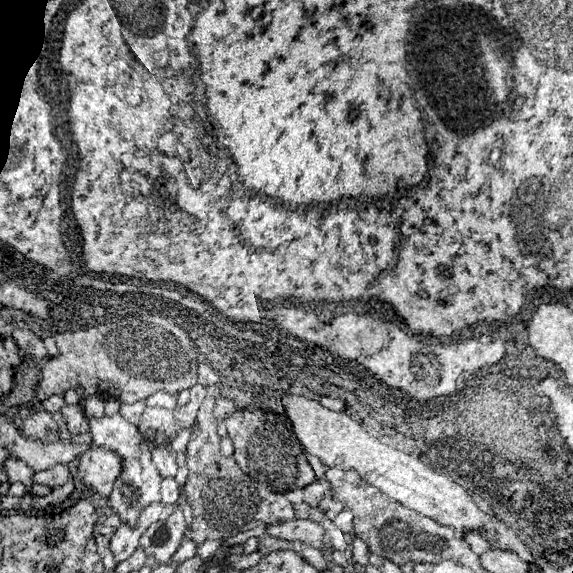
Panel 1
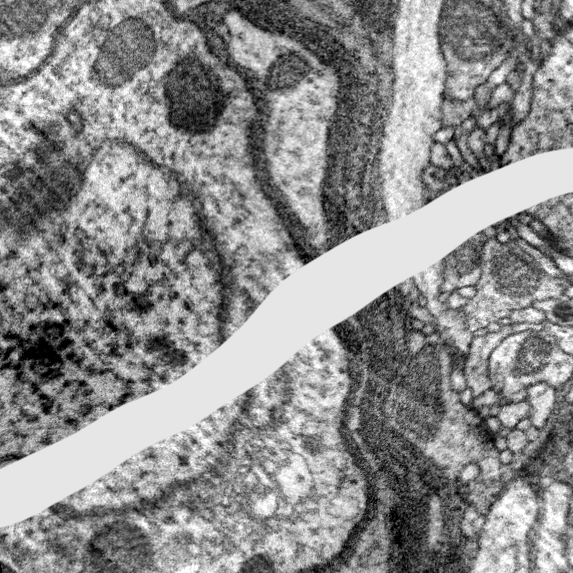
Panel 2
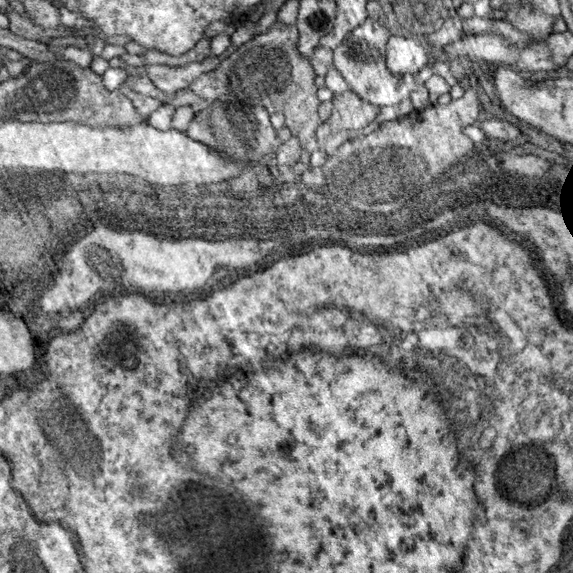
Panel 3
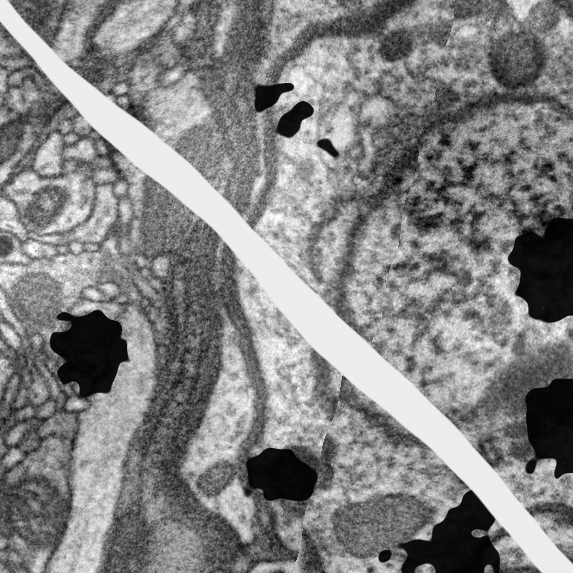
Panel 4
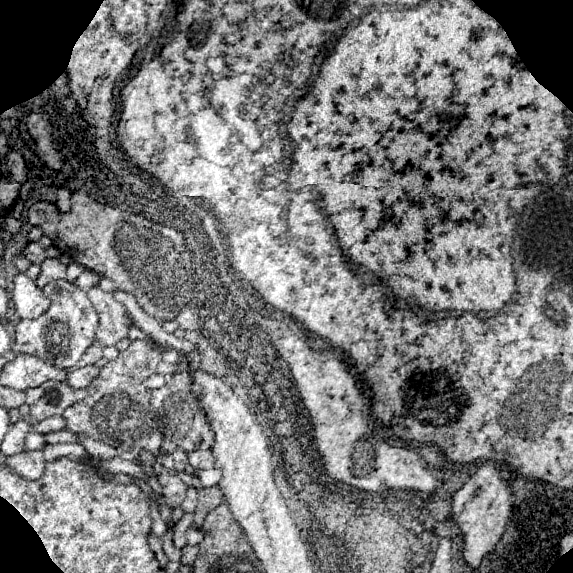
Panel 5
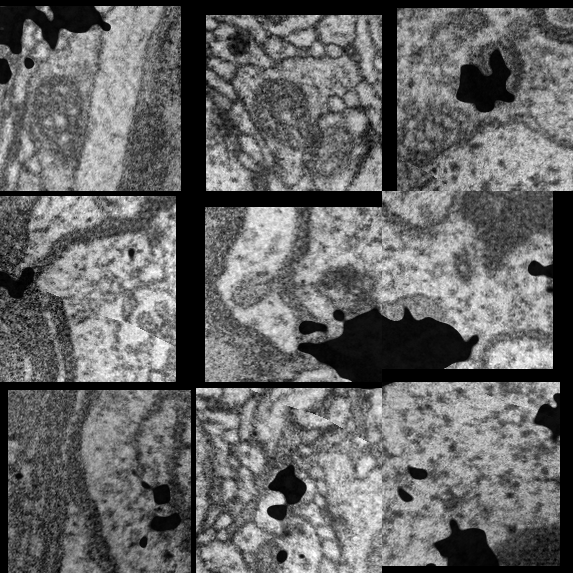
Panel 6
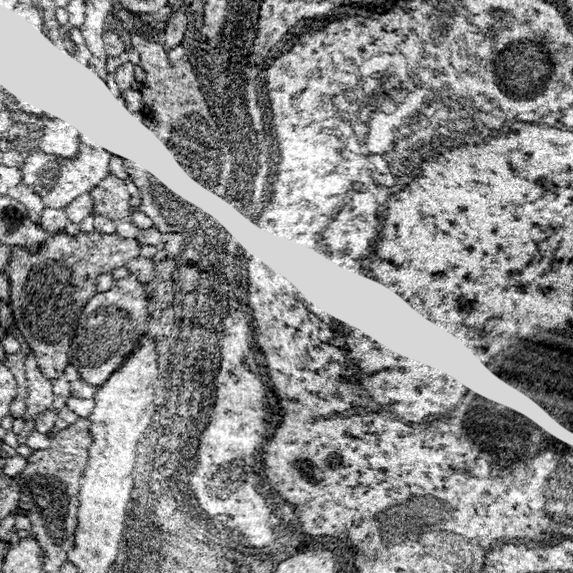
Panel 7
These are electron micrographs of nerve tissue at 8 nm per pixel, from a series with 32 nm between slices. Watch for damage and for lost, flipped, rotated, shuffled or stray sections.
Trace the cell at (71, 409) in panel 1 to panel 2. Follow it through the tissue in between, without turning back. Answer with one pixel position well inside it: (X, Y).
(517, 440)

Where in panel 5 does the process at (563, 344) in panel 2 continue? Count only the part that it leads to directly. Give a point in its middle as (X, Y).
(23, 372)

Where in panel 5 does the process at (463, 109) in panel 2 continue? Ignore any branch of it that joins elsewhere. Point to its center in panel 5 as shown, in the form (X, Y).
(209, 499)

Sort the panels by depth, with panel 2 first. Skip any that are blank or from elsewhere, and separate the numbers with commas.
2, 4, 5, 6, 3, 7, 1

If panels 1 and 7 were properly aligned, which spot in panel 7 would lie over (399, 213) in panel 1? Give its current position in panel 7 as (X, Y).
(369, 410)

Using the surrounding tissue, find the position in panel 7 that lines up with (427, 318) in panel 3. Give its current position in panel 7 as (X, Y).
(355, 139)

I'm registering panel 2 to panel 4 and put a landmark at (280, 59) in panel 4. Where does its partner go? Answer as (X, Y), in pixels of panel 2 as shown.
(369, 518)

